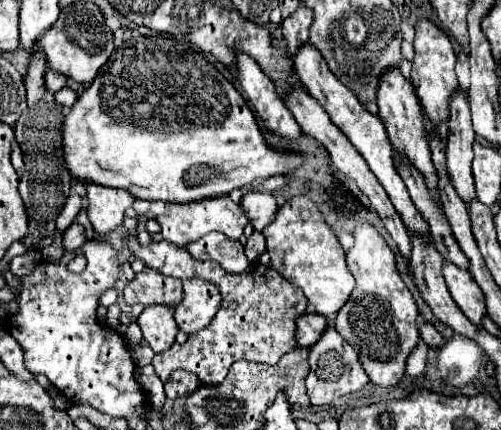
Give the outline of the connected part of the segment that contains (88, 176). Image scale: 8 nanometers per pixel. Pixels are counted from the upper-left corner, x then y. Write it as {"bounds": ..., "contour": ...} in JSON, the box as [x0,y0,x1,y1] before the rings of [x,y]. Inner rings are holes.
{"bounds":[63,45,301,203],"contour":[[[129,45],[129,49],[115,49],[113,55],[101,65],[91,85],[67,111],[63,121],[63,159],[73,179],[81,183],[127,189],[135,199],[191,203],[203,197],[217,197],[221,193],[241,189],[255,179],[281,175],[301,165],[299,155],[279,153],[265,145],[263,133],[251,109],[229,81],[221,81],[221,85],[225,85],[225,97],[229,97],[229,117],[225,117],[221,125],[201,125],[201,129],[141,129],[141,125],[133,125],[133,121],[117,121],[117,117],[105,109],[105,81],[121,81],[121,77],[127,77],[129,81],[129,67],[133,69],[133,45]]]}

